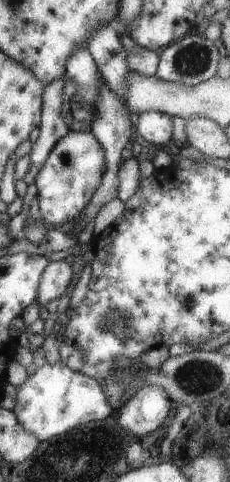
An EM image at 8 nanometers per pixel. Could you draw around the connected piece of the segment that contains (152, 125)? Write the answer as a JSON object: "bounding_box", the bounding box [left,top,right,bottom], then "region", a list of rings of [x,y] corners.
{"bounding_box":[135,111,172,149],"region":[[[157,111],[141,113],[135,131],[159,149],[172,140],[172,116]]]}

